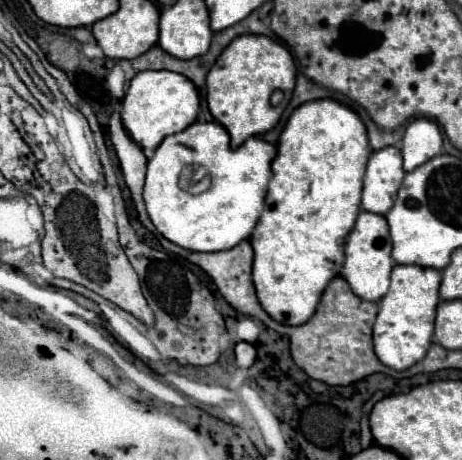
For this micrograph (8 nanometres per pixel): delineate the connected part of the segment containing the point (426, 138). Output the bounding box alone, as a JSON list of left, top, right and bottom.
[401,117,443,171]

